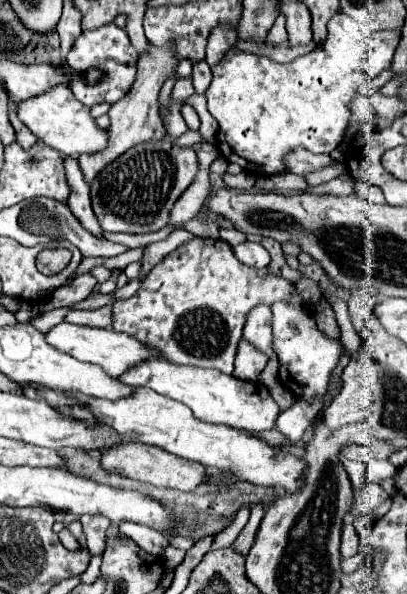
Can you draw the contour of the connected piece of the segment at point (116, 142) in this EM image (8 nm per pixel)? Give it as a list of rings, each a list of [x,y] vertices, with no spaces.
[[[149,43],[149,49],[143,55],[139,55],[137,81],[133,83],[127,97],[117,101],[109,109],[109,119],[111,119],[111,125],[107,129],[109,145],[103,151],[97,151],[95,155],[79,155],[79,167],[81,167],[87,183],[91,183],[91,179],[95,179],[95,175],[105,165],[115,161],[127,149],[131,149],[139,143],[145,143],[145,141],[165,137],[165,129],[163,129],[163,123],[159,117],[159,91],[167,79],[177,79],[177,65],[179,65],[179,59],[175,59],[175,51],[171,51],[171,47],[151,47],[151,43]]]

